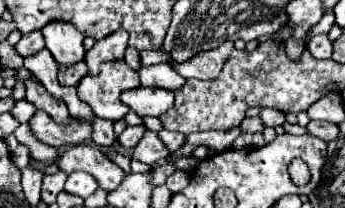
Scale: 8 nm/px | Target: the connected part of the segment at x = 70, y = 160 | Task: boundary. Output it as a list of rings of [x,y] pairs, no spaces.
[[[88,143],[74,145],[68,151],[64,151],[56,159],[56,165],[64,173],[72,173],[72,171],[90,173],[104,191],[116,189],[120,181],[126,177],[124,171],[116,163],[112,163],[106,153],[102,153],[98,147]]]

